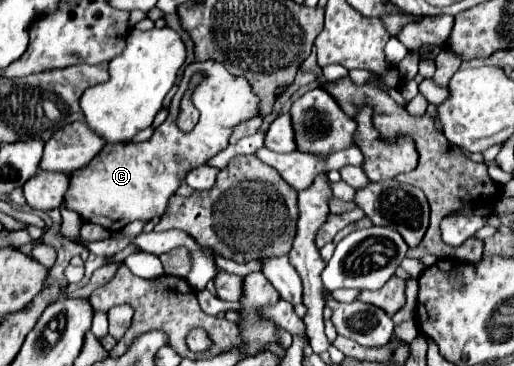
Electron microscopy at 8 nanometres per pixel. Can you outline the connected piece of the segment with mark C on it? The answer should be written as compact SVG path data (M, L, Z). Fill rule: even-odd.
M194 62L186 68L178 94L172 100L170 116L164 124L152 134L150 140L140 144L106 144L100 154L84 168L72 174L70 188L64 196L70 210L76 210L82 220L90 220L92 224L100 224L106 230L118 226L126 226L134 220L148 222L160 214L164 214L168 206L168 198L180 186L184 174L188 170L206 164L208 158L222 152L228 146L228 140L234 132L234 126L246 122L260 114L260 98L252 94L252 86L242 76L232 76L218 62ZM196 72L204 72L204 80L194 88L190 100L194 108L200 112L198 124L190 132L182 132L176 124L180 112L180 94L188 90L190 78ZM184 156L184 162L182 158Z

